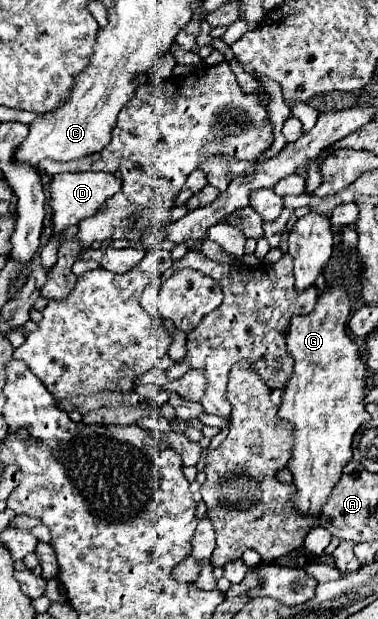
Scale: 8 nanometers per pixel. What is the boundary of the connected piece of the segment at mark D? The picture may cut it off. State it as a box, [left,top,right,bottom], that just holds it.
[51,173,121,233]

